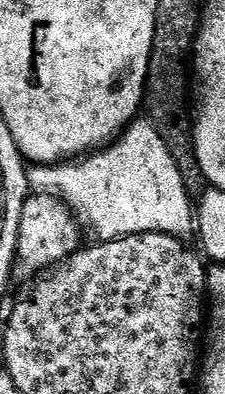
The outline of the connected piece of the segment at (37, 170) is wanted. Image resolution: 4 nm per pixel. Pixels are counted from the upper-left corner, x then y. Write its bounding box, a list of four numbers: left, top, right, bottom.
[29,120,195,242]

